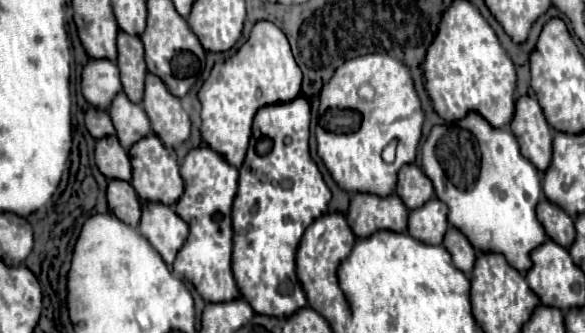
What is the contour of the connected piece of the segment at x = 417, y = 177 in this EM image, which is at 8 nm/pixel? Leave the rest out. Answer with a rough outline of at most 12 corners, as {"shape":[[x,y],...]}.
{"shape":[[415,163],[399,171],[397,195],[407,209],[433,197],[433,183]]}

